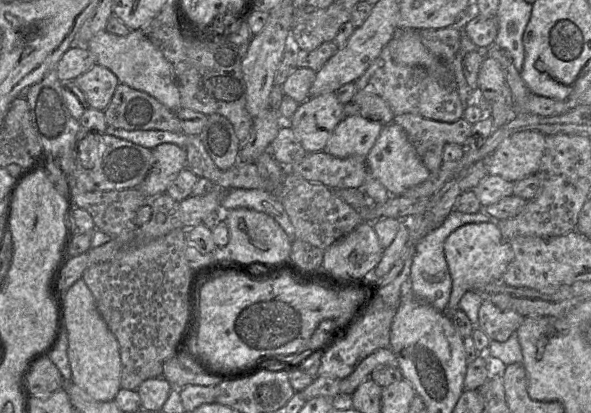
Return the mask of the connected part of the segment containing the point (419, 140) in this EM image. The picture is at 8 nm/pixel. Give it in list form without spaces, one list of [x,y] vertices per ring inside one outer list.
[[[412,113],[396,115],[392,122],[403,127],[416,153],[431,173],[437,171],[443,162],[445,144],[455,143],[463,147],[472,129],[472,124],[464,118],[442,122]]]

